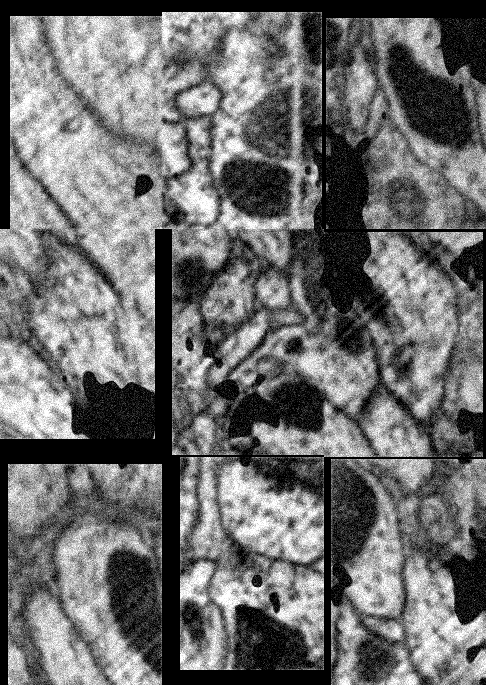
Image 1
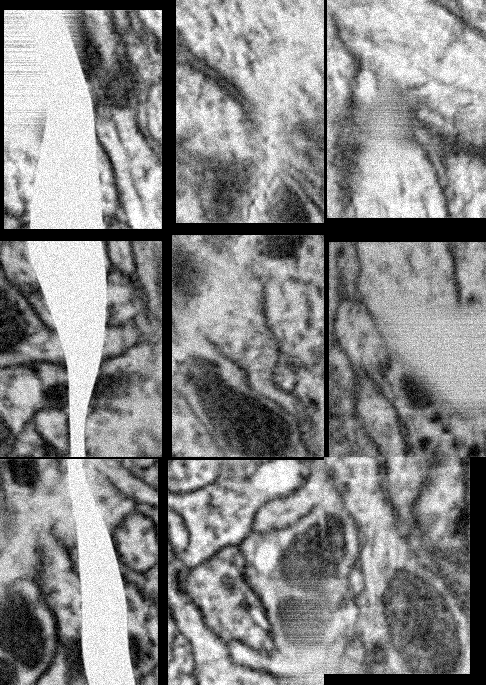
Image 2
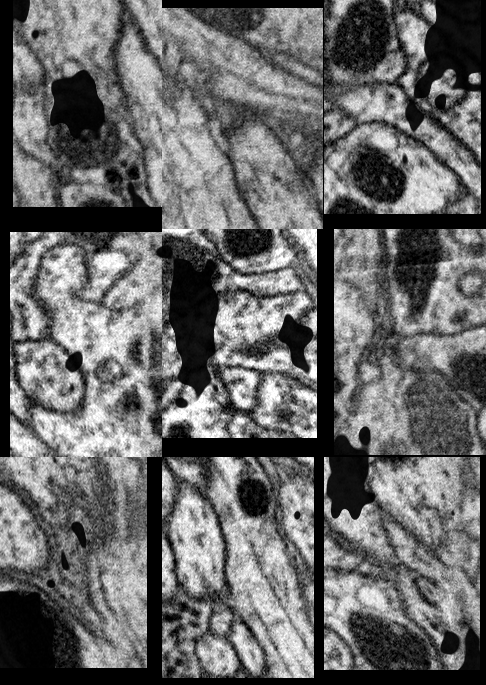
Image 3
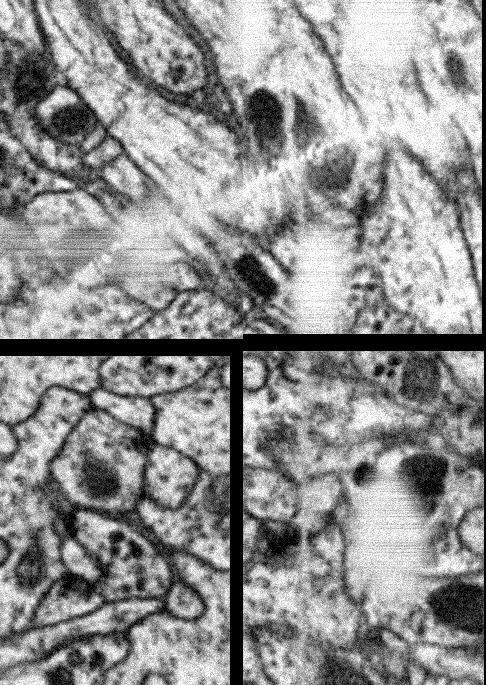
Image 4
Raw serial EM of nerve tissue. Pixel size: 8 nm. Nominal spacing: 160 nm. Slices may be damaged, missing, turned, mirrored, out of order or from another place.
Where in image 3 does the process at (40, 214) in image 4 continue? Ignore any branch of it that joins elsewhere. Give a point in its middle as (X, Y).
(248, 239)

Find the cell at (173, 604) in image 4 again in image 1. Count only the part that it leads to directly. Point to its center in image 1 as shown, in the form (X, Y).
(191, 198)

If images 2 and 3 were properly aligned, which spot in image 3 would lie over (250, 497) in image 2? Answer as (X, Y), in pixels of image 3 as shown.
(73, 282)

